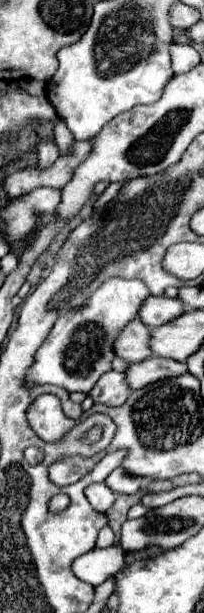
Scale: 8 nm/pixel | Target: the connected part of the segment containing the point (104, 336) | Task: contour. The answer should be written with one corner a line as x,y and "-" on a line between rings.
107,279
81,309
73,313
65,313
57,319
49,337
41,345
35,355
35,363
25,375
25,387
33,385
57,385
67,393
83,391
89,393
97,379
111,371
111,363
117,355
113,355
113,341
121,329
139,317
139,309
149,297
149,289
141,279

